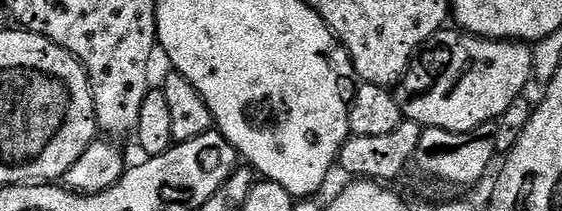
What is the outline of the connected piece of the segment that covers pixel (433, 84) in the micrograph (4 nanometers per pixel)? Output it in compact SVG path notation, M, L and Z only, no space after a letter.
M461 30L437 31L410 63L404 77L396 84L394 96L402 110L403 120L417 123L419 127L439 127L456 133L476 129L485 123L501 120L512 101L523 98L525 89L532 83L534 74L534 49L531 44L513 39L481 39L479 35Z

